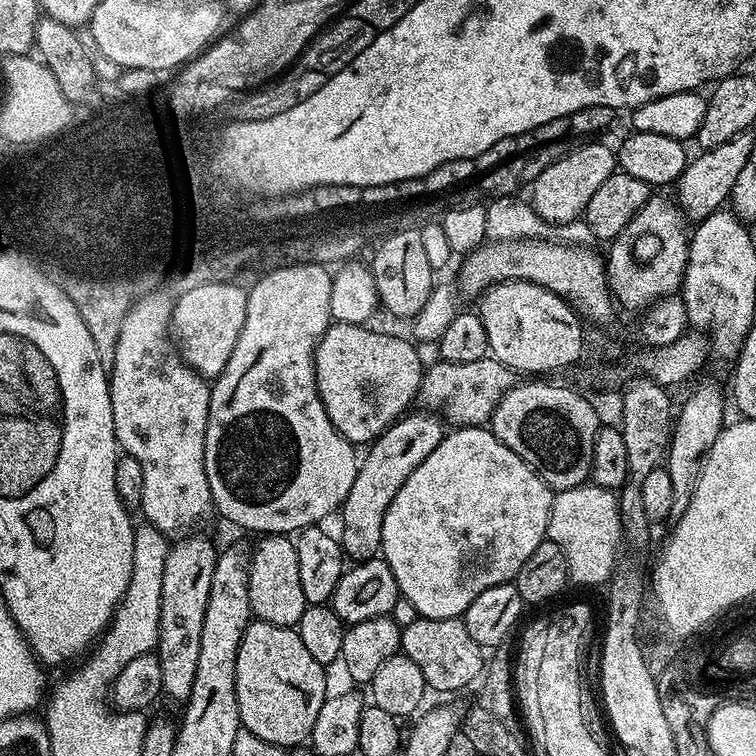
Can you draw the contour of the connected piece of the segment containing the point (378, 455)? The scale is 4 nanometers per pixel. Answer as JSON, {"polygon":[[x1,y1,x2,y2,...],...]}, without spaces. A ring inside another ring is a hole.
{"polygon":[[412,410,394,421,378,439,367,445,365,452,368,453,365,456,363,453,359,461,354,486,350,486,350,494,346,494,338,512,338,539,349,561,370,560,380,552,382,518,386,518,386,510,390,502,394,502,394,494,402,490,402,482,406,482,406,478,418,470,418,466,434,451,434,446,442,442,445,434,445,421,437,413]]}

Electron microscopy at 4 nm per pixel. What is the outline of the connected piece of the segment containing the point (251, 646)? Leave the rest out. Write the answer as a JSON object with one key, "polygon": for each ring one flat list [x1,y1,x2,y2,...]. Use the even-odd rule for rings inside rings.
{"polygon":[[253,619,244,627,242,642,236,651,236,697,241,725,258,734,258,738,266,738,266,742,274,742,286,750,303,745,311,737,314,718,318,718,318,710,322,710,322,702,330,692,324,672,325,665,314,662,295,628,274,626,265,620]]}

